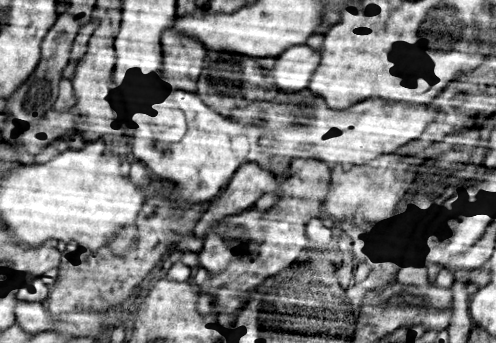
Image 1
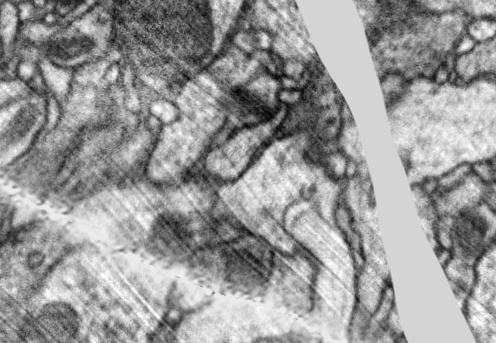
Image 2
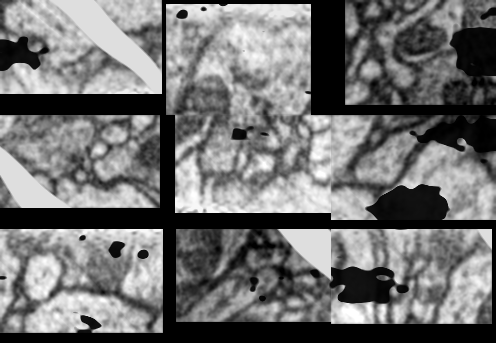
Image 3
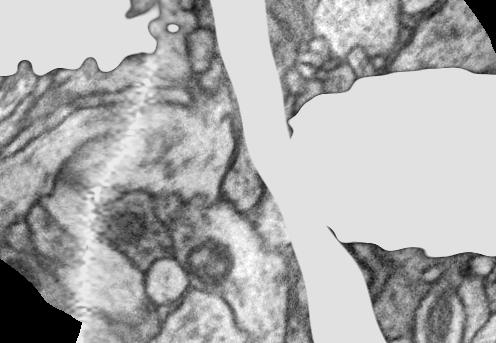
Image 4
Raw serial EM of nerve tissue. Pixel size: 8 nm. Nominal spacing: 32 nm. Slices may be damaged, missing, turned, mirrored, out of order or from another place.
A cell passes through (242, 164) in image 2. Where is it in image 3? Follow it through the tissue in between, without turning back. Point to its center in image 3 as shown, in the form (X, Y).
(380, 166)

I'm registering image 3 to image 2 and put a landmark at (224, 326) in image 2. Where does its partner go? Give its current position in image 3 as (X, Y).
(67, 317)

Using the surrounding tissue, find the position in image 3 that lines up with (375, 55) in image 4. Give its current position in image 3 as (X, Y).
(269, 239)

